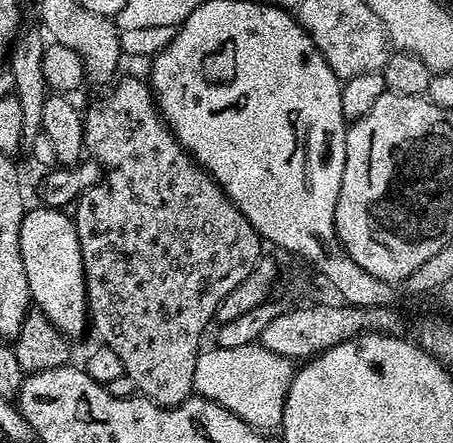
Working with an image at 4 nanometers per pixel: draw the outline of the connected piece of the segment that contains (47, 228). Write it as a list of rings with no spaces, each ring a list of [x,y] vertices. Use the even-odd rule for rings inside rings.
[[[39,204],[36,210],[28,209],[23,216],[21,224],[21,260],[25,264],[25,276],[29,280],[29,292],[31,293],[32,303],[45,316],[49,316],[52,324],[59,329],[62,334],[66,334],[68,339],[75,340],[75,337],[82,332],[83,329],[88,329],[89,315],[87,312],[87,289],[85,288],[85,276],[83,275],[83,261],[81,260],[81,244],[77,240],[77,228],[70,213],[64,212],[62,209],[51,209],[50,207]]]

